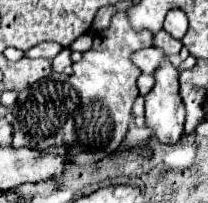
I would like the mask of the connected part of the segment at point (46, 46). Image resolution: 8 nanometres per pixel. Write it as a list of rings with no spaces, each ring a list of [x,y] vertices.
[[[40,42],[40,44],[32,46],[30,50],[26,50],[26,56],[30,56],[30,58],[44,58],[46,56],[52,60],[60,50],[62,50],[62,46],[56,42]]]

